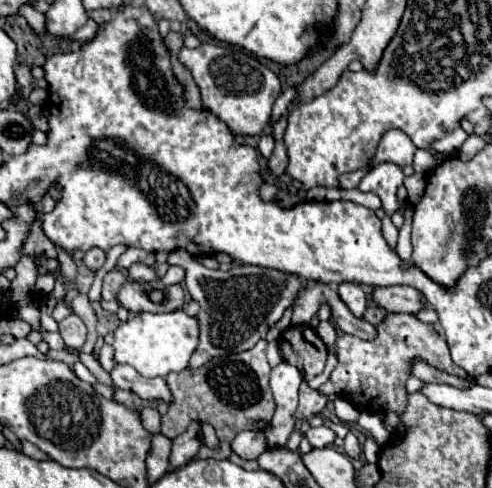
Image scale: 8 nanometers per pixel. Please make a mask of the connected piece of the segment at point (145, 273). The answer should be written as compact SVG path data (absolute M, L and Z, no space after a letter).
M135 263L129 267L129 277L133 281L153 281L157 279L155 275L155 269L151 269L149 265L143 265L143 263Z

